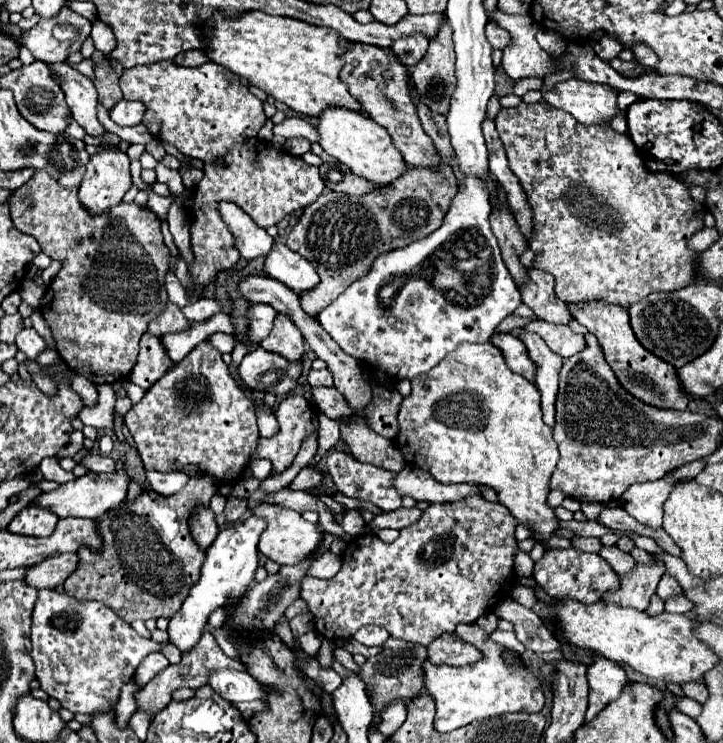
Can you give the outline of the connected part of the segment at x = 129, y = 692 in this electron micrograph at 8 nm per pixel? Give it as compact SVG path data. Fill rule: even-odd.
M127 683L123 689L121 689L121 697L119 697L119 703L115 707L115 713L117 713L117 723L123 727L131 715L135 713L135 705L133 705L133 693L135 693L135 683Z

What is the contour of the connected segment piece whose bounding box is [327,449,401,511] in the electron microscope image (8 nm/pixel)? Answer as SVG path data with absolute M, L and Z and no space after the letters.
M331 451L329 475L337 489L349 497L373 501L383 511L395 511L401 507L401 495L393 489L393 473L377 465L367 465L343 451Z

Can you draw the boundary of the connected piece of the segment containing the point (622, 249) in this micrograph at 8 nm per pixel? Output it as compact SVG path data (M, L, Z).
M545 101L521 103L515 109L501 109L499 115L495 117L495 125L497 125L499 137L505 145L509 167L517 175L517 179L519 179L525 195L527 195L527 201L533 209L533 231L529 237L529 249L535 253L533 267L547 271L555 277L555 293L561 301L565 301L565 303L605 301L605 303L613 303L613 305L629 309L631 303L643 301L649 293L673 291L673 289L681 289L681 287L687 287L689 283L693 283L693 279L695 279L695 275L693 275L695 273L695 257L697 255L687 249L687 239L695 231L703 229L703 215L707 209L703 205L695 203L689 197L689 187L685 183L681 183L679 179L675 179L671 173L649 171L643 157L639 155L637 147L633 145L633 141L627 135L617 133L611 127L599 127L599 125L585 127L575 117L571 117L569 113L559 111L555 107L549 107L549 103L545 103Z

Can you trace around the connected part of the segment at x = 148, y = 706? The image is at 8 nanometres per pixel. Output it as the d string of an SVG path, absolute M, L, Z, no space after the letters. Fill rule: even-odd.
M209 631L203 633L201 641L189 651L185 653L185 657L181 659L181 663L177 665L169 665L167 669L163 669L161 673L157 673L143 689L139 689L135 693L135 703L137 709L155 717L159 711L163 711L171 699L173 699L173 691L181 689L181 687L191 687L191 689L199 689L201 685L209 685L209 675L217 669L235 669L246 672L245 665L241 661L229 661L229 657L225 657L225 653L221 653L221 649L217 649L217 643L213 641L213 635Z

